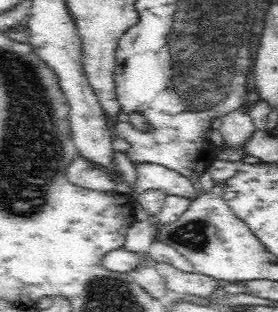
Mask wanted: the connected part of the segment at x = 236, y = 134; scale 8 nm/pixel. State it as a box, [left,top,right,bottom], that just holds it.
[217,108,256,162]

